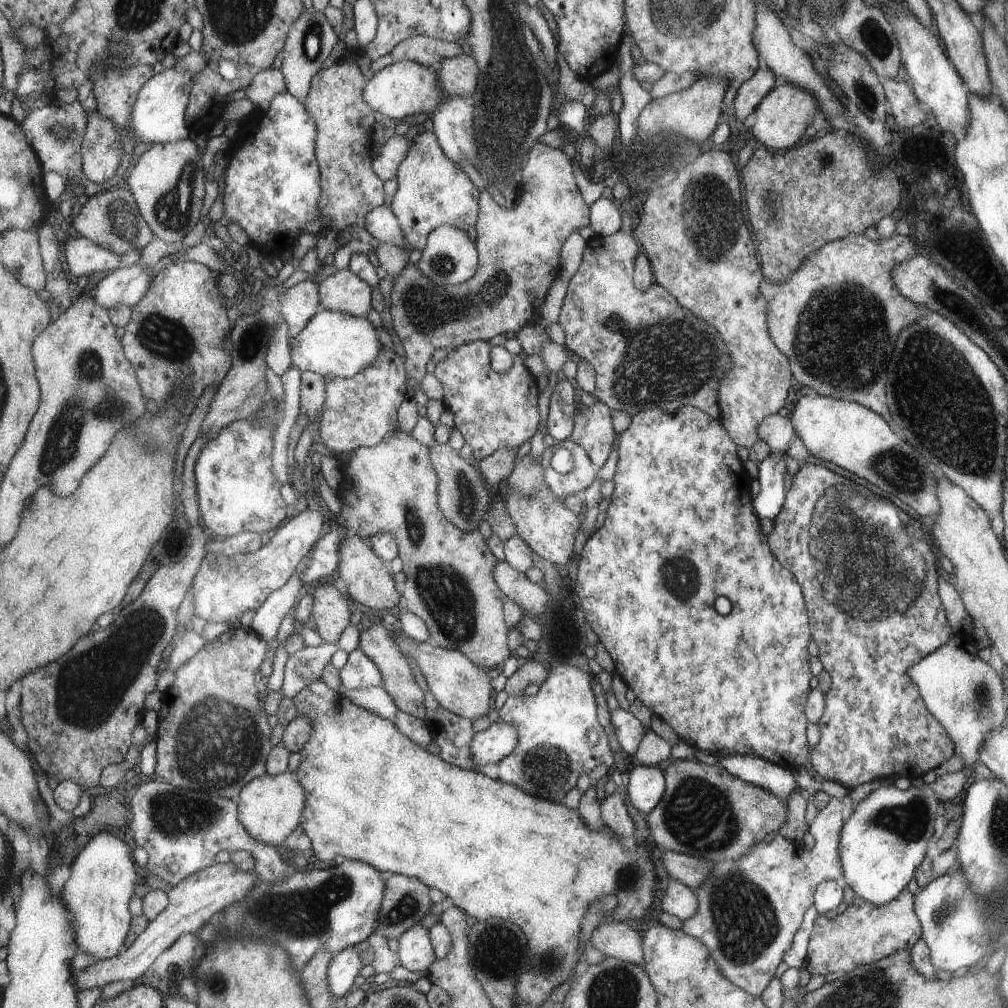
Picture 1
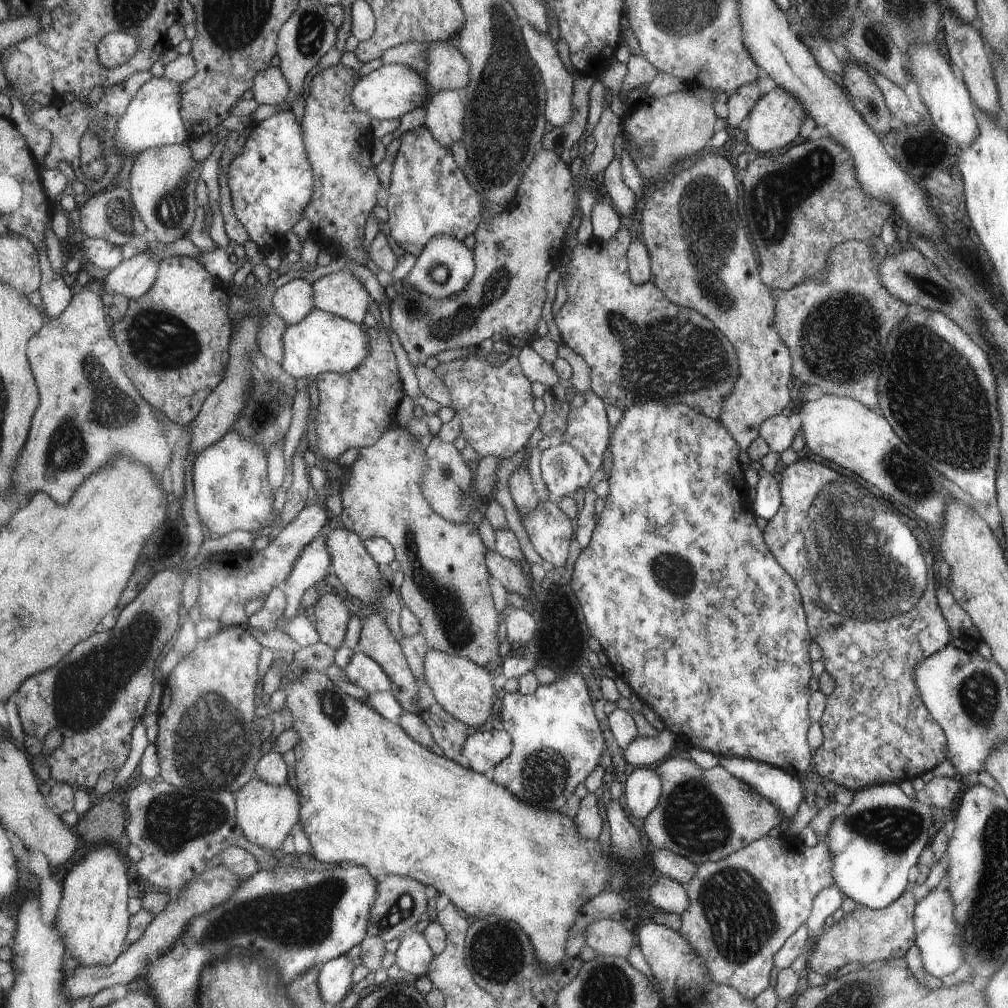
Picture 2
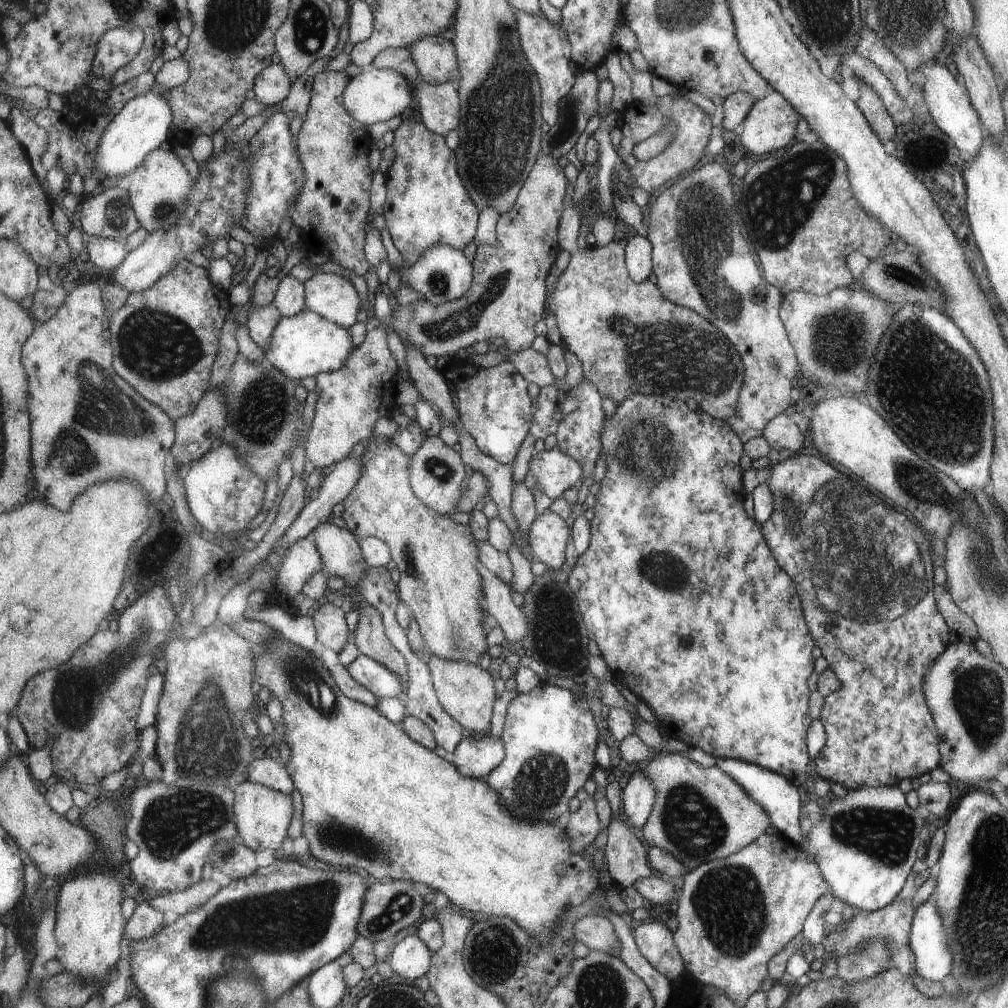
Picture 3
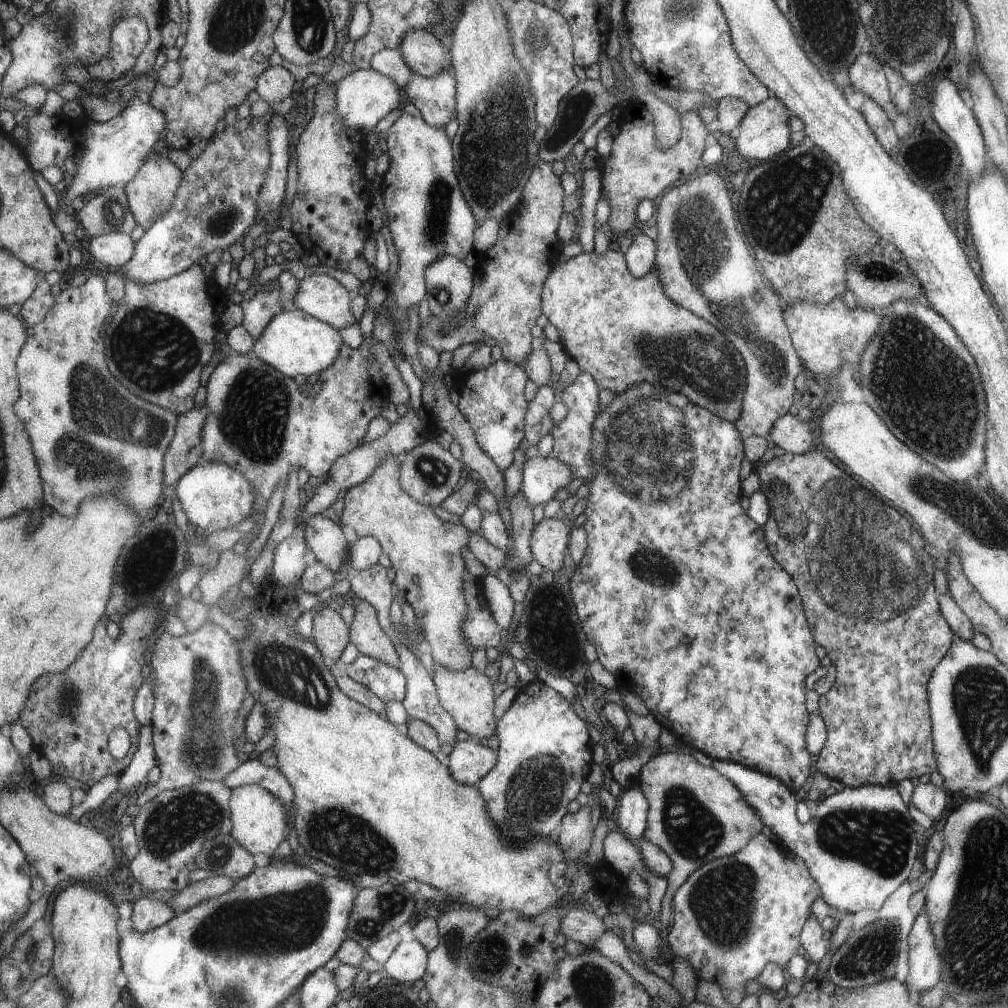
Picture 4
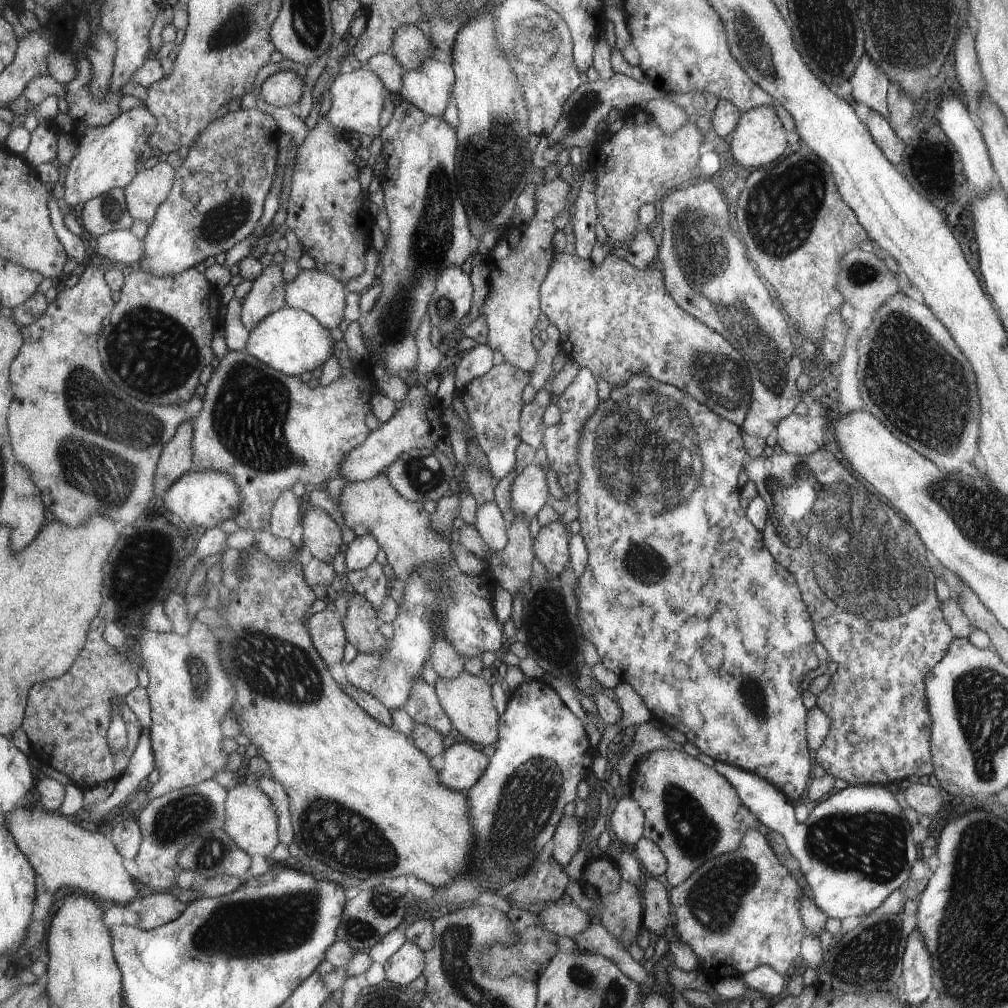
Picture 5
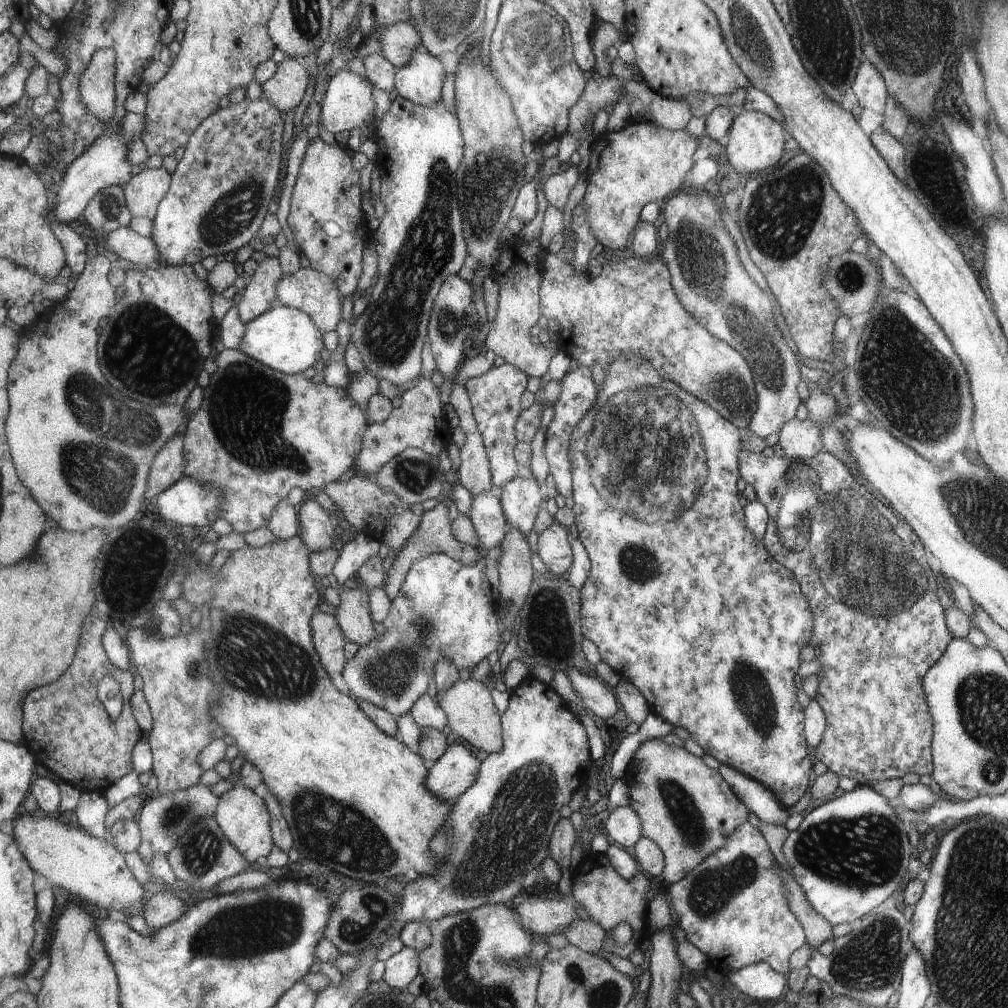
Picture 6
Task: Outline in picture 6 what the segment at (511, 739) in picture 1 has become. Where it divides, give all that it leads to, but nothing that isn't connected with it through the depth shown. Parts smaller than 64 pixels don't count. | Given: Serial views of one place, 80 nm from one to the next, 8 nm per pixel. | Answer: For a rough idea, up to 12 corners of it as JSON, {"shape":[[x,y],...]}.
{"shape":[[465,743],[451,744],[425,786],[455,801],[476,781],[481,762]]}

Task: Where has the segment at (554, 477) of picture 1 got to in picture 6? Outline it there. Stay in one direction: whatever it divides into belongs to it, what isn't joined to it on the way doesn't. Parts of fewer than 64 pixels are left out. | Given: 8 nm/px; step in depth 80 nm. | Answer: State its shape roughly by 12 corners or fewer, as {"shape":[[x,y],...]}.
{"shape":[[513,477],[497,489],[509,528],[524,536],[539,512],[535,477]]}

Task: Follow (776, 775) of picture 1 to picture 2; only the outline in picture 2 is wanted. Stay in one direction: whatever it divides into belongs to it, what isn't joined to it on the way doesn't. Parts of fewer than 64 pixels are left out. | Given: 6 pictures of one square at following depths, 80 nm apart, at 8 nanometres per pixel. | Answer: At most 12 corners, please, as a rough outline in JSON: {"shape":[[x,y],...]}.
{"shape":[[747,757],[718,764],[775,805],[782,821],[804,801],[799,780]]}

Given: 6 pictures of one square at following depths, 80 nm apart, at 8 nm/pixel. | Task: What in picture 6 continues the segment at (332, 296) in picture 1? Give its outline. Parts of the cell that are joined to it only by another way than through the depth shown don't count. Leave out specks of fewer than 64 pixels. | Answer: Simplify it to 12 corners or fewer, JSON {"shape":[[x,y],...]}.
{"shape":[[300,268],[277,283],[278,302],[304,310],[323,332],[341,322],[329,275]]}

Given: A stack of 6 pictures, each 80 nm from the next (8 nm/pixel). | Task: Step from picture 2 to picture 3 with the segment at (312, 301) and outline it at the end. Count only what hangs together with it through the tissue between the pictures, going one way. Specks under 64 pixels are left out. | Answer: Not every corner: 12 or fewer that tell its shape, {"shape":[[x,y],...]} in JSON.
{"shape":[[290,274],[273,302],[283,317],[307,310],[305,282]]}

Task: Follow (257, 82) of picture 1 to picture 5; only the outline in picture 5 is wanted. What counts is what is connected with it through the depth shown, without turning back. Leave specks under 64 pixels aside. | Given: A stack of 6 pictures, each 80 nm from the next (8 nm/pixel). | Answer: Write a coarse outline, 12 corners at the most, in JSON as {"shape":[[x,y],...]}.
{"shape":[[277,71],[260,92],[267,103],[289,107],[301,100],[297,72]]}

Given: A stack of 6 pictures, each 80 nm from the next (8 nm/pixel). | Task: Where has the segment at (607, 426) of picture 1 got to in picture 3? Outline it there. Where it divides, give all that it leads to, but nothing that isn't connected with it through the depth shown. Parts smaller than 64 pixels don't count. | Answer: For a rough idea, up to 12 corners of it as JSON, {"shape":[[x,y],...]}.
{"shape":[[589,381],[568,388],[579,405],[554,432],[555,447],[593,474],[601,450],[602,396]]}

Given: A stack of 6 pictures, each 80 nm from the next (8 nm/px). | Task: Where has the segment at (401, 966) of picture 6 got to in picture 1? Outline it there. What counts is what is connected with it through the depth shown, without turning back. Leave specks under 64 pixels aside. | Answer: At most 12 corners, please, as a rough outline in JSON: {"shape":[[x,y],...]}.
{"shape":[[413,923],[398,936],[398,964],[419,972],[435,961],[428,929]]}

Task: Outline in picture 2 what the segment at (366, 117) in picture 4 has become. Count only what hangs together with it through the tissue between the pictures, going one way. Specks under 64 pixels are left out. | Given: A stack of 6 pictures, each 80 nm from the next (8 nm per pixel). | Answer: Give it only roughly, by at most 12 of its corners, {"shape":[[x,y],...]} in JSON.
{"shape":[[382,65],[360,77],[352,99],[377,120],[422,107],[423,76]]}

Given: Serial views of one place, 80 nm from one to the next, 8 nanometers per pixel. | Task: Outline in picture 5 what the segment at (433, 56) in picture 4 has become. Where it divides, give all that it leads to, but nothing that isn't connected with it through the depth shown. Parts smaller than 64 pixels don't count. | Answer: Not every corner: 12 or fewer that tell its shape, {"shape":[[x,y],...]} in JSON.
{"shape":[[401,25],[389,52],[406,70],[433,59],[423,27]]}

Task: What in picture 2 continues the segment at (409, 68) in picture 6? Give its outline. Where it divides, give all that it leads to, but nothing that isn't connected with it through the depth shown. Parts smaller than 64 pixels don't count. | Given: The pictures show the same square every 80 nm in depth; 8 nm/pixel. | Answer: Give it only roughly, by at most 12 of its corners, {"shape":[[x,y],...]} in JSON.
{"shape":[[442,90],[425,102],[424,126],[444,147],[461,142],[464,101]]}

